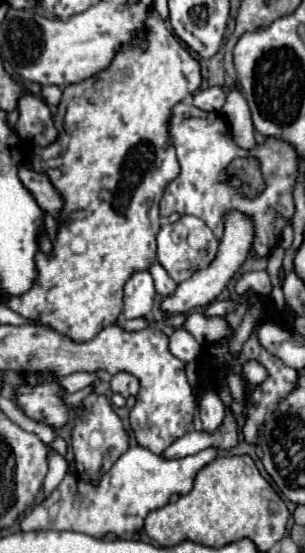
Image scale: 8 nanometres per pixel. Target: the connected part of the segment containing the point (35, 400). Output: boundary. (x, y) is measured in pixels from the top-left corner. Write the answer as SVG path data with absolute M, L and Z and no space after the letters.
M41 383L37 387L23 385L17 395L17 405L35 421L49 427L61 427L67 423L67 405L57 395L57 383Z

